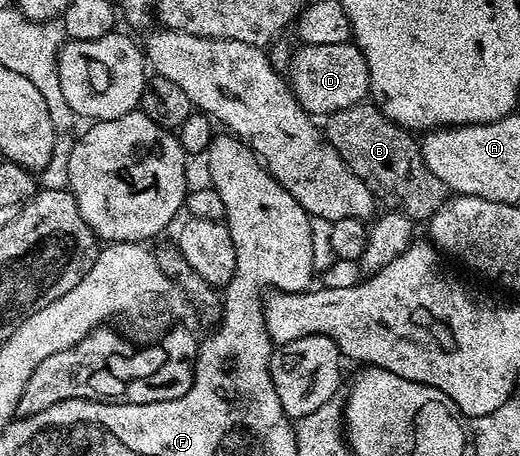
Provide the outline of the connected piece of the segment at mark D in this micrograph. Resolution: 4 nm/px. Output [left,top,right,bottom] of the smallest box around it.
[287,43,370,118]

